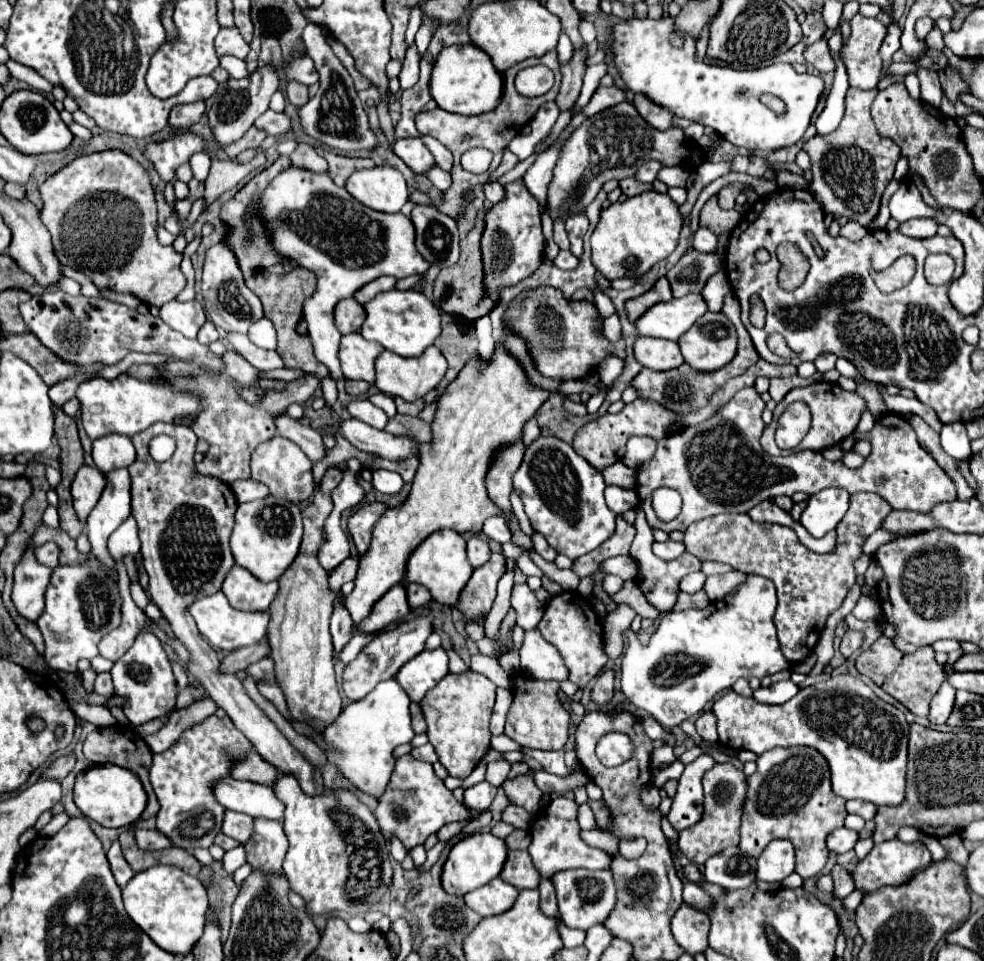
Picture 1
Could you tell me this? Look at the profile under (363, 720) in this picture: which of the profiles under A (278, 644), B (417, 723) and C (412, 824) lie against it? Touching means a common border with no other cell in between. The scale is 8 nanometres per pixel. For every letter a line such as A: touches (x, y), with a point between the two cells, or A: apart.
A: touches (333, 720)
B: touches (410, 719)
C: touches (389, 780)

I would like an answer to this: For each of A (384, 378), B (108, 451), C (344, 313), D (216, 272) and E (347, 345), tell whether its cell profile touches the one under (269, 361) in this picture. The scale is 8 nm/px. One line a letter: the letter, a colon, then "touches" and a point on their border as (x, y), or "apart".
A: apart
B: apart
C: apart
D: touches (237, 332)
E: apart

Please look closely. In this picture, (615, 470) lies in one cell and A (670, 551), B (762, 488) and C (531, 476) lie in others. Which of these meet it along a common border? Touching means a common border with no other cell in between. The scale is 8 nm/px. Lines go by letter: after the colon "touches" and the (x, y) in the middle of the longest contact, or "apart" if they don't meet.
A: apart
B: touches (636, 478)
C: touches (603, 478)

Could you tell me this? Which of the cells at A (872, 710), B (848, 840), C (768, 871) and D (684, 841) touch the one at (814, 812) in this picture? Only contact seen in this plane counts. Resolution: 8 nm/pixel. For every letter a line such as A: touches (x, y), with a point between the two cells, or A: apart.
A: touches (820, 754)
B: touches (828, 835)
C: touches (782, 839)
D: touches (742, 811)

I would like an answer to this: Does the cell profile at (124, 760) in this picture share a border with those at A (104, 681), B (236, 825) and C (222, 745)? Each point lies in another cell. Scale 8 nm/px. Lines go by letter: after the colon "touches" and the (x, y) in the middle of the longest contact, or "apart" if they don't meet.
A: apart
B: apart
C: touches (152, 787)

